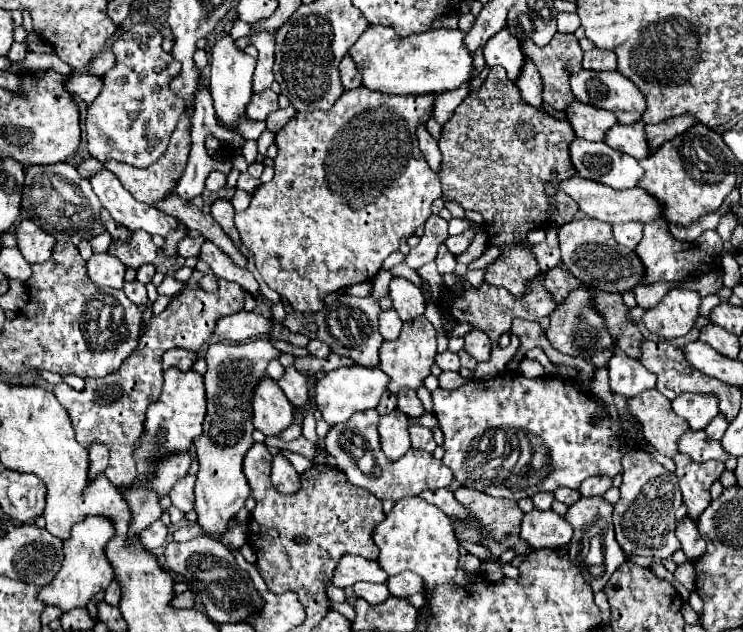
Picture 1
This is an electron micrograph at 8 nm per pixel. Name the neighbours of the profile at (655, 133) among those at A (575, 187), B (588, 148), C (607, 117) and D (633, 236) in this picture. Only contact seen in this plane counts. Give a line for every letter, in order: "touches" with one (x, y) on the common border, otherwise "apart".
A: apart
B: apart
C: apart
D: apart

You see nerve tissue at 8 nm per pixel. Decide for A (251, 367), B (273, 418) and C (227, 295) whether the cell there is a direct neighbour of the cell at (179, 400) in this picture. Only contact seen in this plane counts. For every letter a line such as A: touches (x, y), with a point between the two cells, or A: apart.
A: touches (205, 413)
B: apart
C: touches (144, 434)

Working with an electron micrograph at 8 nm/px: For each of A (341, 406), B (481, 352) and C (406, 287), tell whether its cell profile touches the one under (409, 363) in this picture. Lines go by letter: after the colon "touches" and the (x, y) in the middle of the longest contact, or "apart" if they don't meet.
A: touches (386, 375)
B: apart
C: touches (413, 319)

